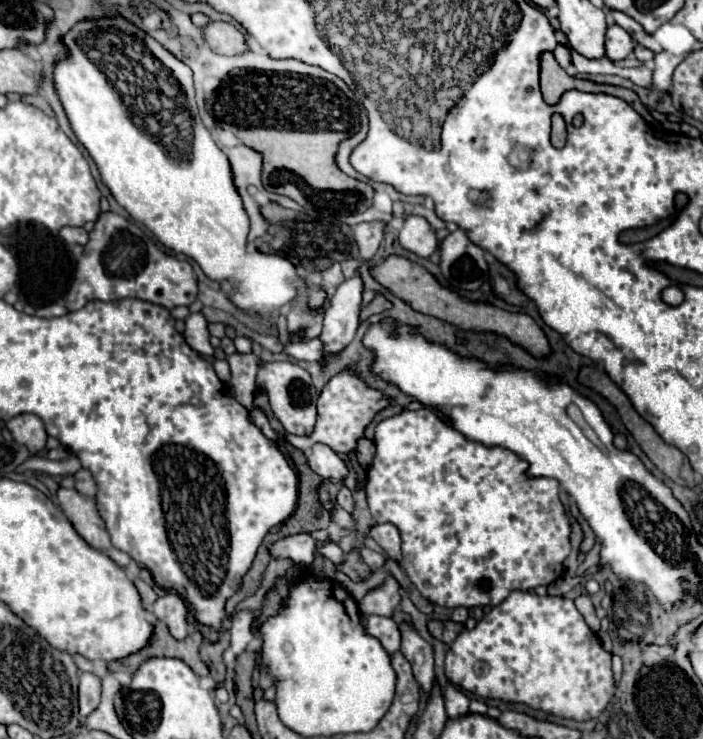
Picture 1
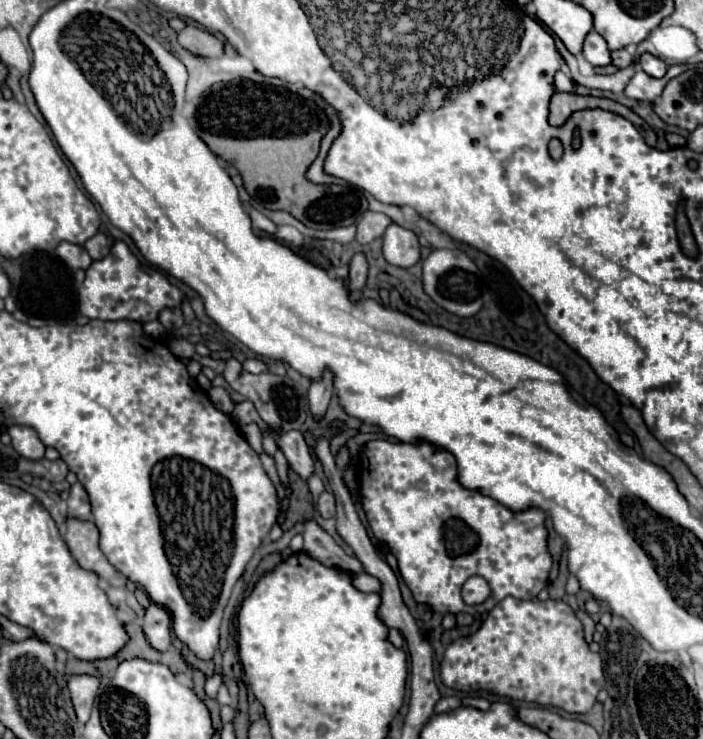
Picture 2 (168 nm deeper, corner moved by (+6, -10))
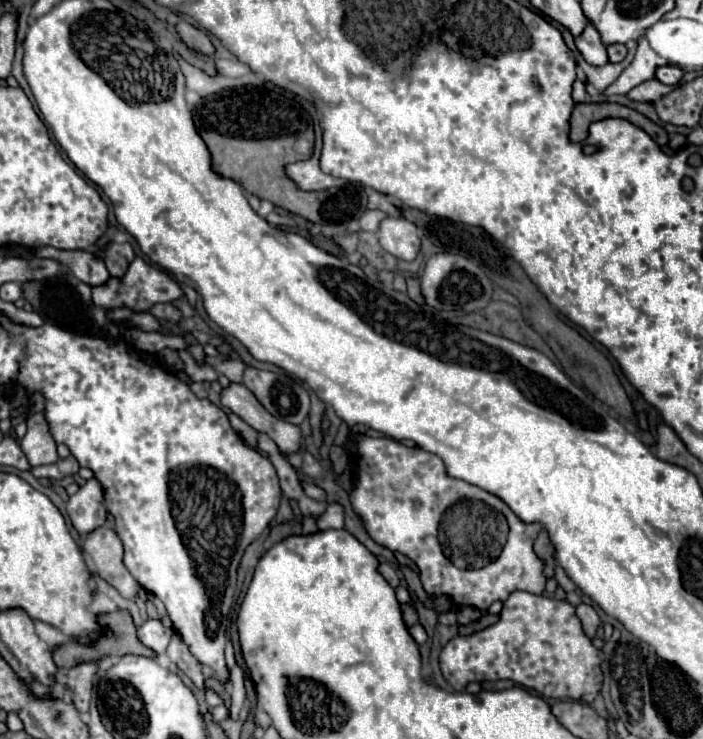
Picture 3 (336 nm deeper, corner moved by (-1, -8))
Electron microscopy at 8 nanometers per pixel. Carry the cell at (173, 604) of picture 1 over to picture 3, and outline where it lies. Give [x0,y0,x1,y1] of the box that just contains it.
[137,620,173,654]

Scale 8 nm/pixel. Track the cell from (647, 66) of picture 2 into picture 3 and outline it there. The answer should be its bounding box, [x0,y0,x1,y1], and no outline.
[657,66,683,86]

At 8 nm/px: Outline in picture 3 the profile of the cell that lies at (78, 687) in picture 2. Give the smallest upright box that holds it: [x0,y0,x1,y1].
[67,662,95,712]

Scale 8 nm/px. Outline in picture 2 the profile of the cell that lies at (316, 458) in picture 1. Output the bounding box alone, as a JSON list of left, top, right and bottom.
[274,430,314,480]

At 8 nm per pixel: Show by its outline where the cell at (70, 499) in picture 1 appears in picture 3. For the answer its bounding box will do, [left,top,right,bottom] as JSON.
[83,526,141,600]

